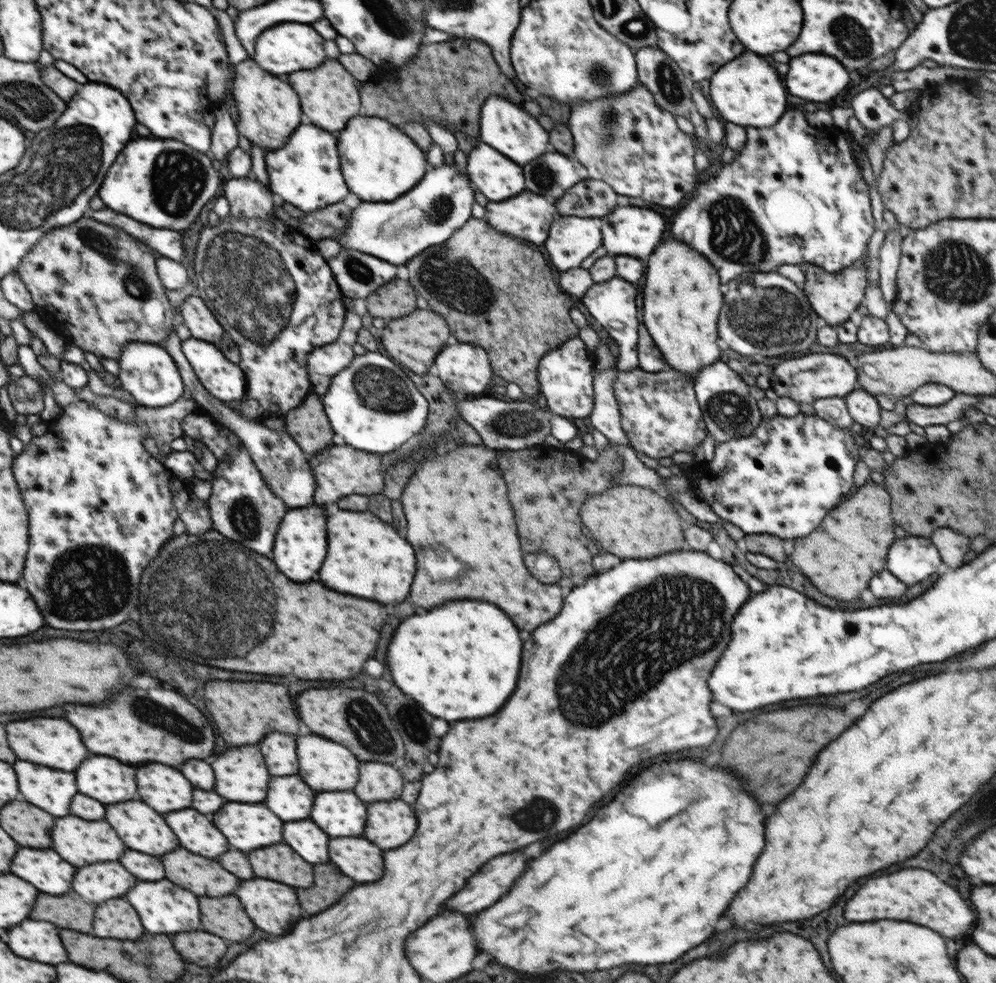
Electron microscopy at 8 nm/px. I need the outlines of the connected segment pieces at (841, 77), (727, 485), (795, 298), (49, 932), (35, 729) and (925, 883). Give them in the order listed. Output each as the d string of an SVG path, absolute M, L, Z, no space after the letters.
M804 54L792 58L788 66L788 92L810 102L834 99L850 82L847 68L832 56Z
M802 412L794 417L788 417L776 413L772 417L762 417L760 425L756 427L756 430L752 432L750 436L734 437L732 440L718 443L715 446L714 459L705 464L696 465L696 475L691 477L692 491L697 492L700 497L712 508L721 521L726 520L734 526L738 526L742 532L749 535L774 535L781 539L790 540L790 538L804 538L808 536L820 522L822 518L836 506L839 506L850 494L855 490L854 486L854 472L856 470L856 464L860 461L860 443L854 439L854 433L852 433L852 426L836 427L836 425L830 425L826 420L822 420L820 416L814 413L813 415L807 415Z
M776 271L744 274L740 280L732 280L728 283L728 292L723 294L723 299L724 306L718 314L718 336L723 347L724 342L728 342L728 346L740 352L740 356L788 356L788 352L806 350L816 342L818 327L826 325L810 308L803 289L797 288L792 280Z
M24 920L24 924L8 930L6 944L16 952L16 956L24 956L28 960L40 960L44 964L60 964L68 960L56 926L48 922Z
M62 718L16 720L8 722L6 728L8 740L12 740L12 748L16 748L16 756L20 756L20 760L36 760L36 764L48 764L48 768L64 768L64 772L74 772L88 756L76 728Z
M908 868L866 880L864 886L844 906L844 916L850 922L870 922L888 916L890 920L906 920L932 928L946 938L964 934L974 922L974 912L960 898L960 894L952 886L938 880L932 872L922 868Z

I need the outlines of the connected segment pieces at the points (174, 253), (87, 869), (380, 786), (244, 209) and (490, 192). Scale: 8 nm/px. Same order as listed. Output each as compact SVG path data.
M107 207L98 211L88 210L84 216L122 228L124 232L138 238L139 241L144 240L144 244L148 244L150 248L156 248L162 257L168 257L178 262L182 262L182 258L184 258L180 232L172 232L166 228L150 228L148 225L136 222L133 218L113 212Z
M118 862L88 864L76 872L76 892L96 904L126 894L134 884L136 878Z
M360 762L360 780L354 788L356 796L364 802L372 800L392 800L402 792L402 776L390 764L380 762Z
M248 177L228 180L224 183L224 198L230 203L232 219L250 219L276 217L274 198L268 192L266 185Z
M481 141L468 154L466 173L474 187L491 202L512 198L525 188L522 168Z

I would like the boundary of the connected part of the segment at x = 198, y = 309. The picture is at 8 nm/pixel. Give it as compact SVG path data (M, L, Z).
M192 295L184 300L179 308L184 324L198 340L216 343L224 335L225 330L206 307L202 298Z

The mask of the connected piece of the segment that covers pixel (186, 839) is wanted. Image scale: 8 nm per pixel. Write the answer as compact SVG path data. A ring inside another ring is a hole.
M186 808L180 812L168 812L168 824L176 828L176 836L180 836L180 846L196 852L200 856L216 858L224 854L230 846L220 830L194 808Z

